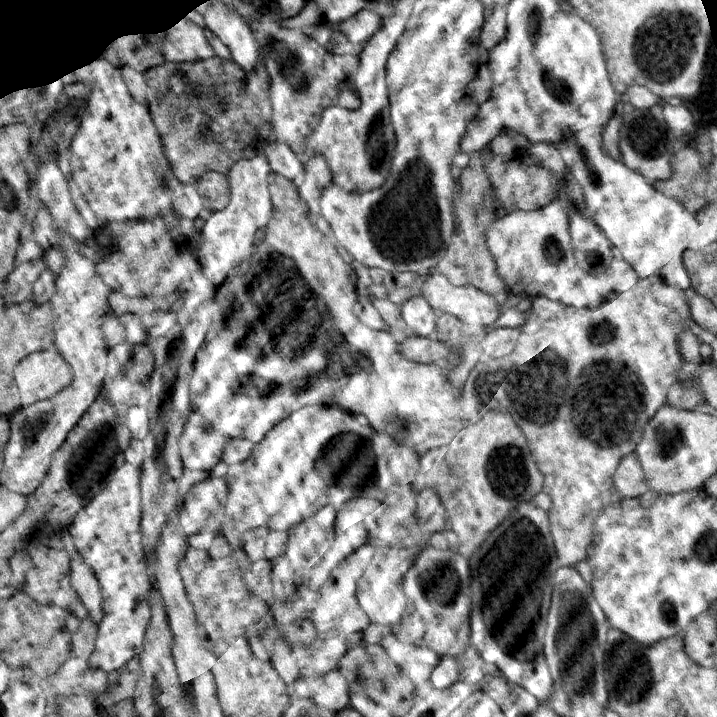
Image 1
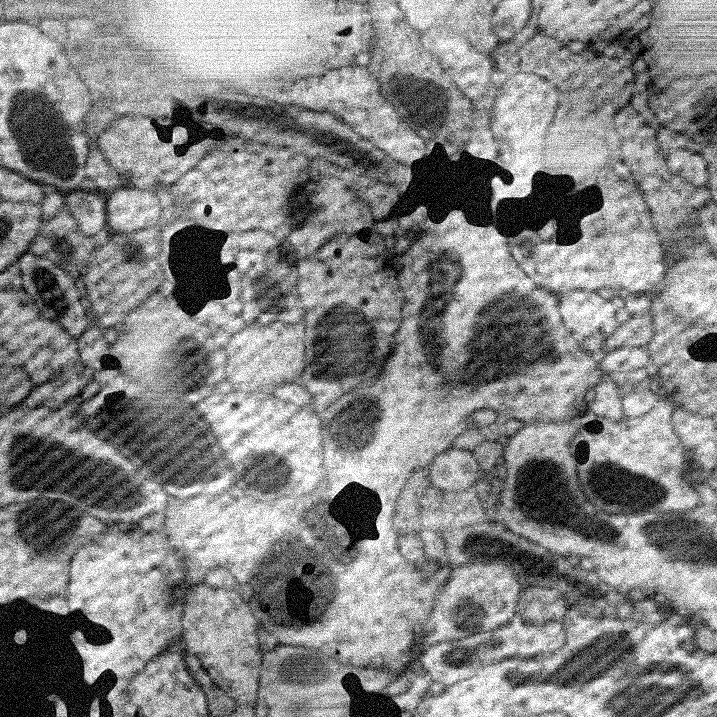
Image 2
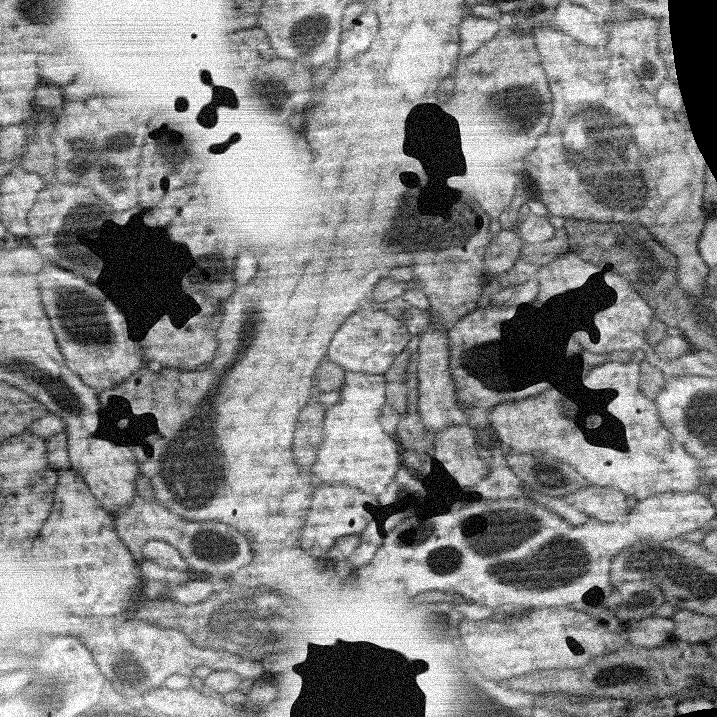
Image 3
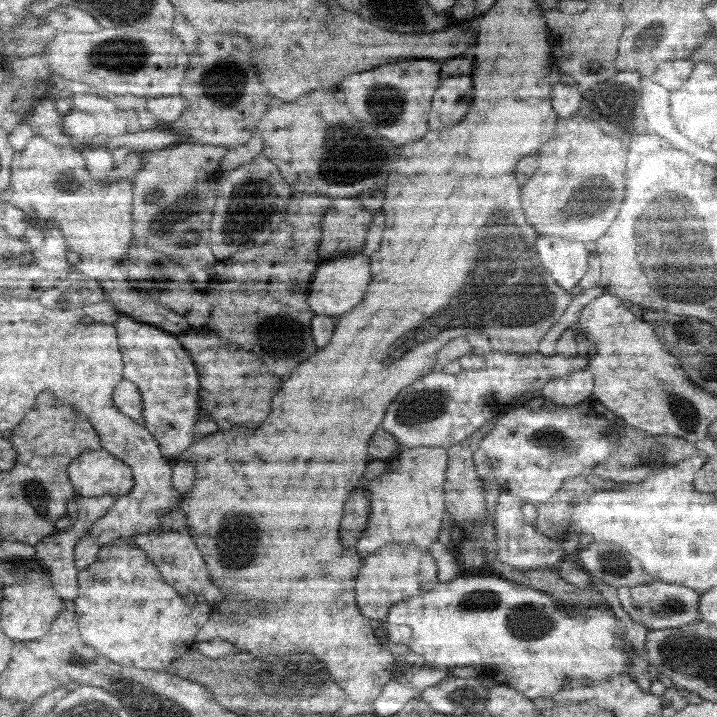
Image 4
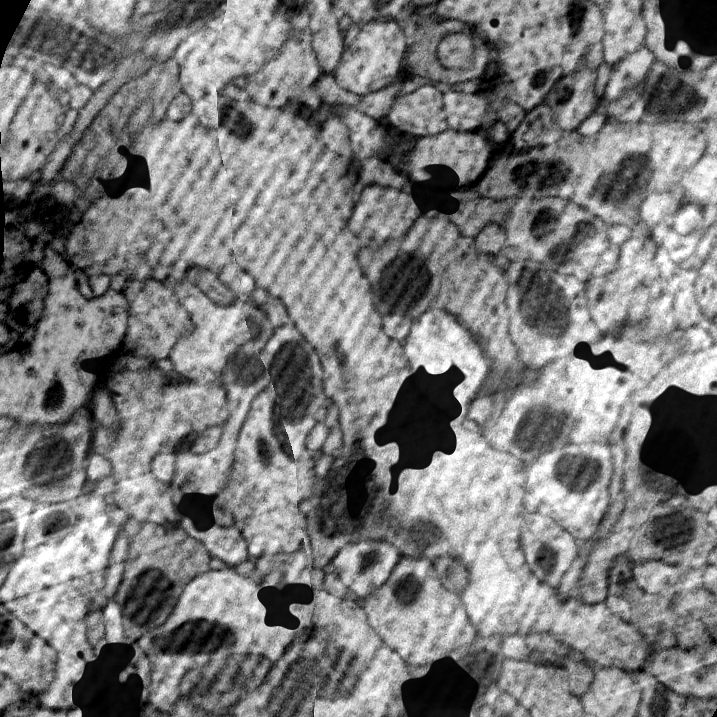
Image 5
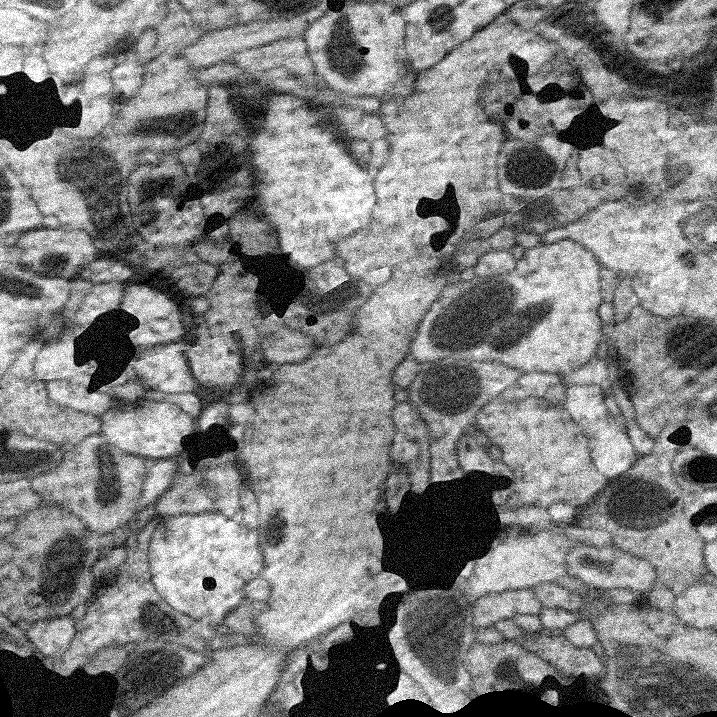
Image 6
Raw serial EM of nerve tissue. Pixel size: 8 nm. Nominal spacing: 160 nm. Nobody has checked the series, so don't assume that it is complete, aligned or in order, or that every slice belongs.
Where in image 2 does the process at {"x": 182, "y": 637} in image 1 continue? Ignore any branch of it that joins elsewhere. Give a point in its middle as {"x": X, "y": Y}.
{"x": 150, "y": 153}

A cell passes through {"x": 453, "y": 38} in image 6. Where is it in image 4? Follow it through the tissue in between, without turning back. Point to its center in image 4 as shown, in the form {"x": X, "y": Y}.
{"x": 453, "y": 98}

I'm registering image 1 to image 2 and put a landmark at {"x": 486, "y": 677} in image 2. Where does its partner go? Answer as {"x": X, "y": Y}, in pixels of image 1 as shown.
{"x": 600, "y": 219}

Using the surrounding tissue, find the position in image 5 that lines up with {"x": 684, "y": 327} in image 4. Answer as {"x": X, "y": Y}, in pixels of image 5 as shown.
{"x": 242, "y": 682}

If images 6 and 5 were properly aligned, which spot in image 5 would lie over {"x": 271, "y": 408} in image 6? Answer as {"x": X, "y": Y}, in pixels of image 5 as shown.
{"x": 328, "y": 170}

